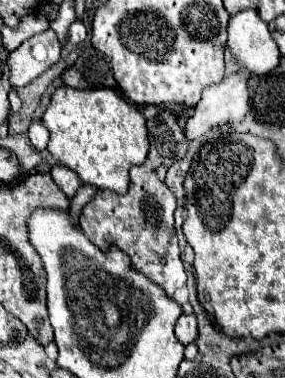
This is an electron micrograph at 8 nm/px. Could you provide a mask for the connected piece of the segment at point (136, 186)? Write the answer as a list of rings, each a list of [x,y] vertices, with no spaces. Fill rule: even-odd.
[[[137,165],[131,169],[131,185],[125,195],[99,189],[95,199],[83,207],[81,227],[99,249],[107,251],[109,245],[117,245],[121,251],[125,251],[135,269],[143,271],[151,281],[161,285],[169,297],[173,297],[173,293],[183,287],[187,279],[183,261],[179,257],[173,211],[175,195],[169,191],[169,187],[159,181],[153,167]]]

